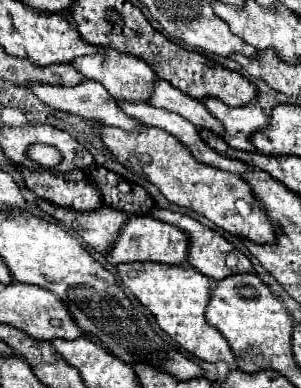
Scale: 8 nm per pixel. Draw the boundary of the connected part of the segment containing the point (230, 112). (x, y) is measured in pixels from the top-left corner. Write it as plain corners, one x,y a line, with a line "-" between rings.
204,98
202,104
224,124
226,134
224,140
230,148
238,148
244,152
254,152
254,144
250,144
250,136
254,132
262,132
266,124
270,124
270,116
256,104
232,108
216,98

